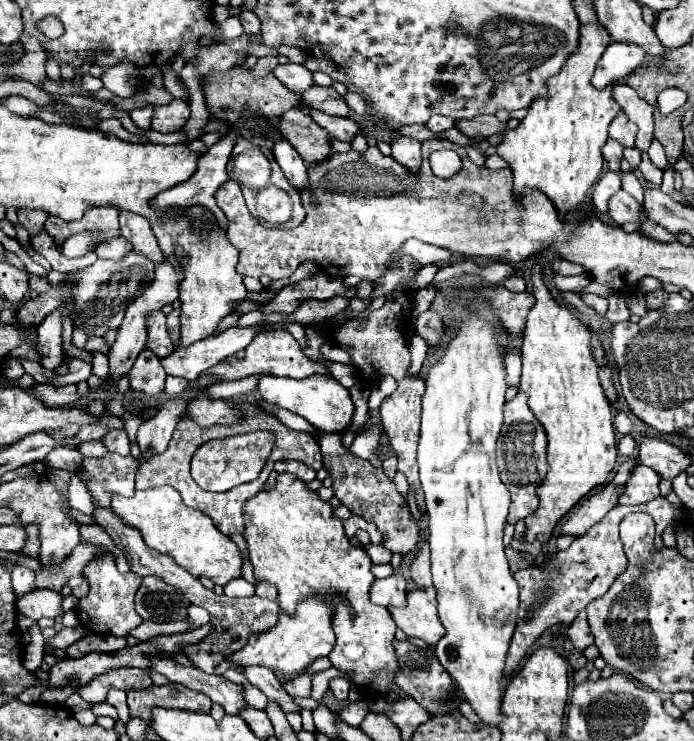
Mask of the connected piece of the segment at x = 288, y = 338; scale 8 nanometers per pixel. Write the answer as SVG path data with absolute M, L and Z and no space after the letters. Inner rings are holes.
M276 328L276 330L270 330L270 332L256 334L252 344L248 344L246 356L242 358L242 362L232 362L232 356L228 356L220 364L212 366L206 374L212 376L212 380L214 380L212 384L216 384L216 382L242 380L242 378L258 374L258 372L268 372L268 374L274 374L274 376L290 376L290 378L304 378L304 376L312 376L312 374L328 374L328 370L322 364L312 362L304 356L304 352L298 348L298 342L284 328Z

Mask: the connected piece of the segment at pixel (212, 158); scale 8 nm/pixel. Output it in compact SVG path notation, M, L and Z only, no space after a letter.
M228 132L218 144L214 144L212 148L208 148L208 152L200 156L200 160L198 160L198 170L194 172L194 176L192 176L188 182L184 182L184 184L178 184L178 186L174 186L174 188L170 188L170 190L164 190L164 192L154 200L154 208L156 208L158 212L164 212L164 210L168 210L168 208L190 208L190 206L200 204L200 206L210 208L210 210L214 212L220 227L227 230L227 218L220 208L218 208L214 198L214 192L218 190L220 184L224 184L224 180L228 180L226 162L228 162L230 152L232 152L232 148L234 148L234 144L236 144L236 138L238 138L236 132Z

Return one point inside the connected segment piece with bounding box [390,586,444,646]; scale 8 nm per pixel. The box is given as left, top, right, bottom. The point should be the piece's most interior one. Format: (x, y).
(418, 618)

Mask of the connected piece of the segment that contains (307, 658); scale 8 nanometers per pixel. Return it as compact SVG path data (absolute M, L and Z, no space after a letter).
M306 598L300 600L294 614L286 614L280 610L278 624L268 628L266 632L258 632L248 638L246 646L234 652L228 662L234 666L268 666L278 674L294 676L304 672L318 656L328 656L334 648L334 632L332 632L332 604L326 604L322 598Z

